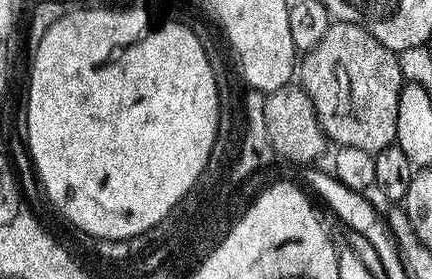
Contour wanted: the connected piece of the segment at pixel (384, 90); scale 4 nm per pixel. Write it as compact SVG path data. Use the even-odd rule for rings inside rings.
M332 22L311 51L302 56L297 79L312 101L316 119L332 144L369 152L394 144L397 101L405 82L399 56L355 23Z

